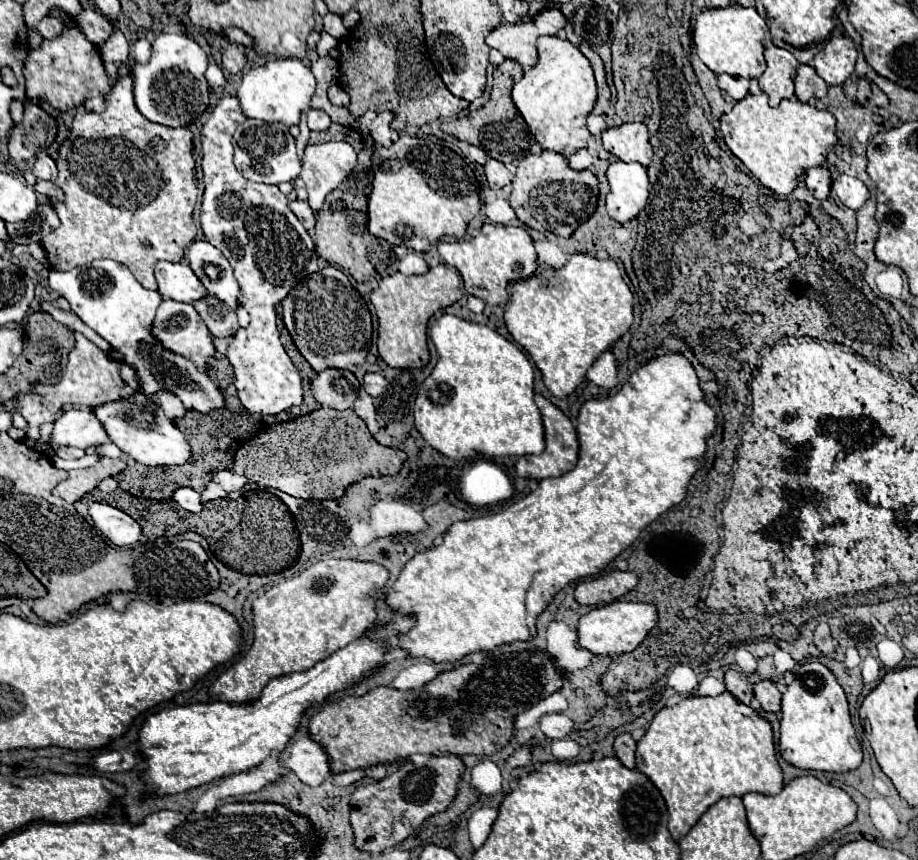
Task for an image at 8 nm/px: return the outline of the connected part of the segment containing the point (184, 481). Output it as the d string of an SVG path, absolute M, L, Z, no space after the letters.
M225 356L213 358L209 362L209 374L215 380L215 384L223 390L225 396L225 408L223 410L213 410L211 414L199 414L199 412L187 412L185 418L177 420L179 430L185 434L187 440L191 440L191 458L189 462L181 466L163 466L163 468L151 468L143 464L129 464L123 472L115 476L119 482L119 488L131 492L133 496L139 498L153 498L153 500L163 500L171 498L171 494L181 488L189 486L197 492L201 492L209 480L211 474L217 470L227 470L233 466L233 456L235 452L249 440L247 438L247 410L241 406L235 386L233 386L233 366Z

